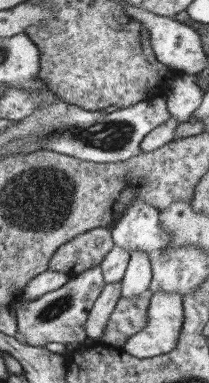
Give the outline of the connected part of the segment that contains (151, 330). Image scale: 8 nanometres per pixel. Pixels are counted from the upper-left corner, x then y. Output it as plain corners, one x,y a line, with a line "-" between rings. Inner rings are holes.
165,291
152,293
145,310
147,325
125,339
121,350
135,358
151,358
173,350
184,318
179,296

